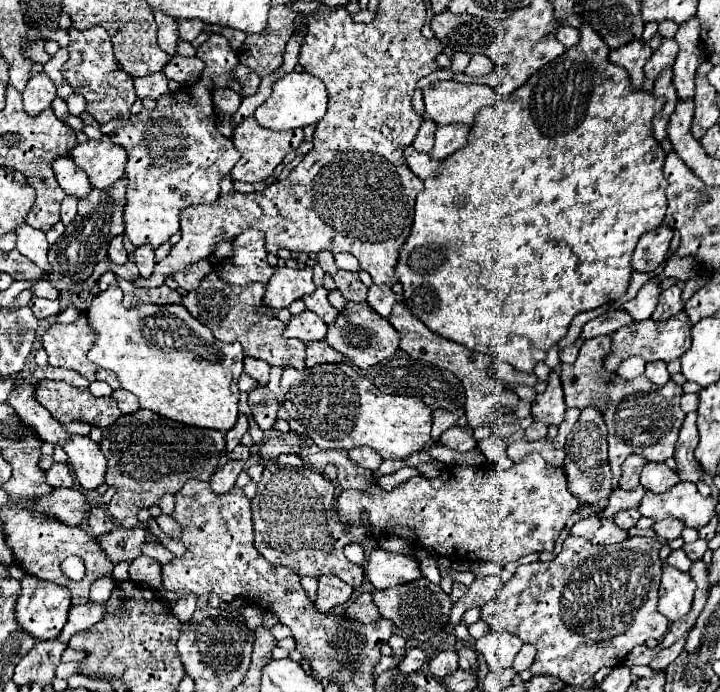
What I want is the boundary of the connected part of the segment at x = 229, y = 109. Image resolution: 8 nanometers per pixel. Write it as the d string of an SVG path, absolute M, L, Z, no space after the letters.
M222 88L222 90L218 90L218 94L212 94L212 102L214 102L214 108L218 108L220 114L232 116L232 114L238 110L242 98L240 98L240 94L236 94L234 90Z

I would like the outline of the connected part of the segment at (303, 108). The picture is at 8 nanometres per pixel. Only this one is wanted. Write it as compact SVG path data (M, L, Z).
M290 72L274 82L270 98L256 108L254 118L258 120L260 126L266 126L270 130L294 130L322 120L322 116L326 114L326 104L328 104L328 92L320 78L308 72Z

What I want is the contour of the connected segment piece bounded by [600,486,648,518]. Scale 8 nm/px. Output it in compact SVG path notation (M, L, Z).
M638 486L634 490L622 490L622 488L616 488L612 492L612 496L608 498L608 508L600 514L602 518L612 518L616 512L620 510L626 510L626 508L638 508L640 506L640 500L644 498L648 490L644 486Z

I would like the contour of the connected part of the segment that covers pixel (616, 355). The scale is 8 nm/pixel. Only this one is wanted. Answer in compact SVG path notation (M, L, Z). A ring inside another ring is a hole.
M678 312L674 318L670 318L666 322L654 322L648 318L644 322L622 326L620 330L616 330L612 334L612 352L610 352L608 360L604 362L604 368L608 368L608 372L616 374L622 360L626 360L630 356L642 356L646 362L652 362L652 360L672 362L672 360L680 358L690 348L690 344L692 344L692 336L690 336L690 320L688 320L686 312Z

